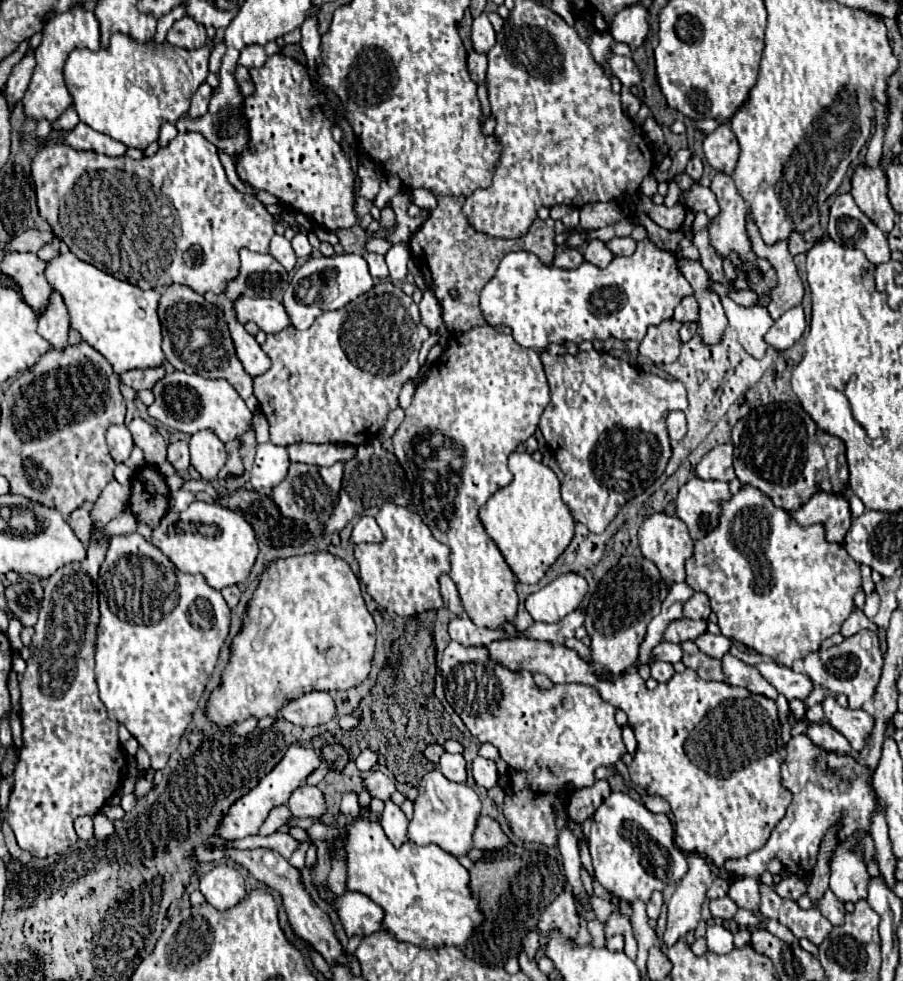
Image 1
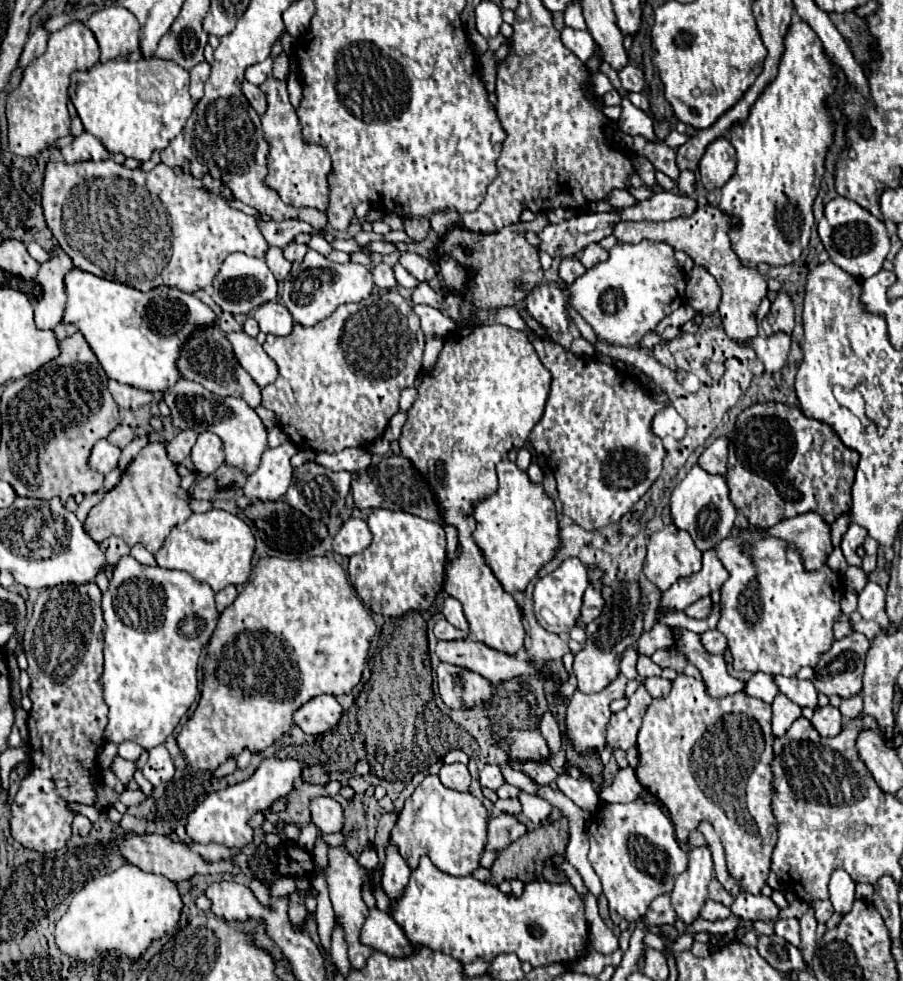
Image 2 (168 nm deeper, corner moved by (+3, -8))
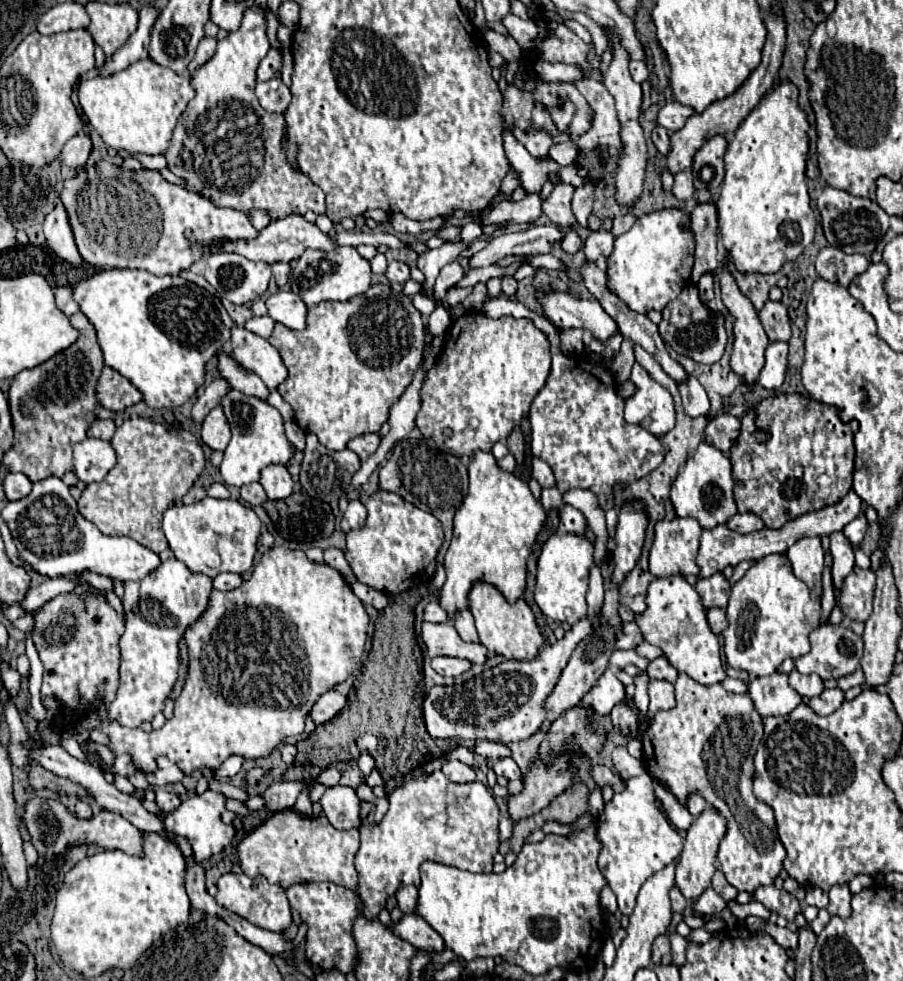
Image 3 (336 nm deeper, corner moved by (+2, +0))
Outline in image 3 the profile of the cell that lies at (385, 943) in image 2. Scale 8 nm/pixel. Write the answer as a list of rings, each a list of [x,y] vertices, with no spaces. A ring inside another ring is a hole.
[[[405,914],[403,920],[399,924],[393,924],[391,928],[397,936],[405,938],[419,950],[433,950],[433,952],[445,950],[443,938],[419,914]]]

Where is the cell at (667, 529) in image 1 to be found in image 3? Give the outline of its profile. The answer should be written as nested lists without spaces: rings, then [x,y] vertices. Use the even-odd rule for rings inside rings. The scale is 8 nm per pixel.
[[[675,518],[661,520],[655,524],[655,540],[649,552],[649,570],[653,576],[657,574],[673,574],[673,570],[681,570],[681,574],[699,574],[699,566],[695,562],[699,550],[701,526],[695,518]]]

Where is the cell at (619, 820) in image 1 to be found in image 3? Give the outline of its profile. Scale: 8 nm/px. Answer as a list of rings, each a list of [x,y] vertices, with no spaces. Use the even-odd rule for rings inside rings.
[[[649,774],[629,778],[627,788],[615,794],[613,800],[605,804],[603,814],[597,818],[597,826],[599,826],[599,840],[603,842],[599,854],[599,868],[607,878],[609,888],[617,896],[619,910],[625,916],[629,916],[635,908],[635,898],[643,882],[651,878],[655,872],[663,870],[669,862],[679,858],[683,838],[669,824],[669,820],[657,806]]]

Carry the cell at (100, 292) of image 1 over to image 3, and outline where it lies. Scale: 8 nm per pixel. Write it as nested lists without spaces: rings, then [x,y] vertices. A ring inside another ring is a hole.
[[[103,270],[73,286],[73,298],[97,330],[104,364],[137,386],[153,410],[183,406],[205,382],[207,362],[231,338],[233,322],[221,300],[181,276]]]

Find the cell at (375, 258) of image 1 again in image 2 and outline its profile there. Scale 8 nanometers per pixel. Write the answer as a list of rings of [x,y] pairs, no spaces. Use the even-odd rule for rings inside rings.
[[[376,264],[376,266],[372,266],[372,276],[374,276],[374,284],[378,288],[382,288],[382,290],[390,290],[390,288],[396,286],[392,268],[388,264]]]

